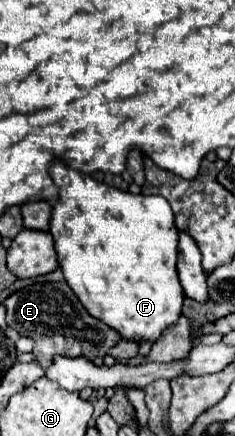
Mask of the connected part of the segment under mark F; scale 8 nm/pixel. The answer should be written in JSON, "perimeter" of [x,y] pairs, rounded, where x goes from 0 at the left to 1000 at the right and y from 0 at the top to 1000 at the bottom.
{"perimeter":[[[226,374],[217,406],[251,429],[251,461],[226,470],[226,493],[217,493],[217,539],[234,548],[251,612],[277,631],[285,654],[336,681],[336,690],[379,713],[379,722],[489,755],[523,778],[583,787],[591,782],[660,787],[711,750],[753,741],[787,677],[855,695],[889,690],[881,626],[855,612],[855,580],[830,553],[796,534],[762,539],[762,530],[745,525],[745,498],[728,489],[728,475],[694,452],[557,447],[481,433],[447,420],[413,420],[379,401],[294,388],[268,374]]]}

